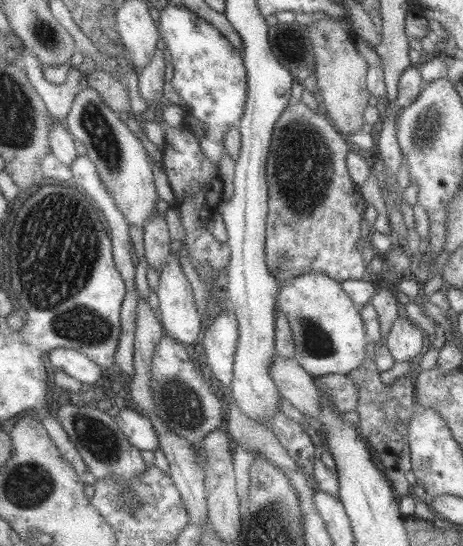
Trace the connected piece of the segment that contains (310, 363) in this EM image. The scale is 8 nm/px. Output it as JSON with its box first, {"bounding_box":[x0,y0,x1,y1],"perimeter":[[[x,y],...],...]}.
{"bounding_box":[276,271,368,378],"perimeter":[[[313,271],[303,273],[280,285],[276,302],[291,330],[293,360],[311,378],[325,374],[347,375],[364,362],[368,338],[359,307],[336,280]]]}

